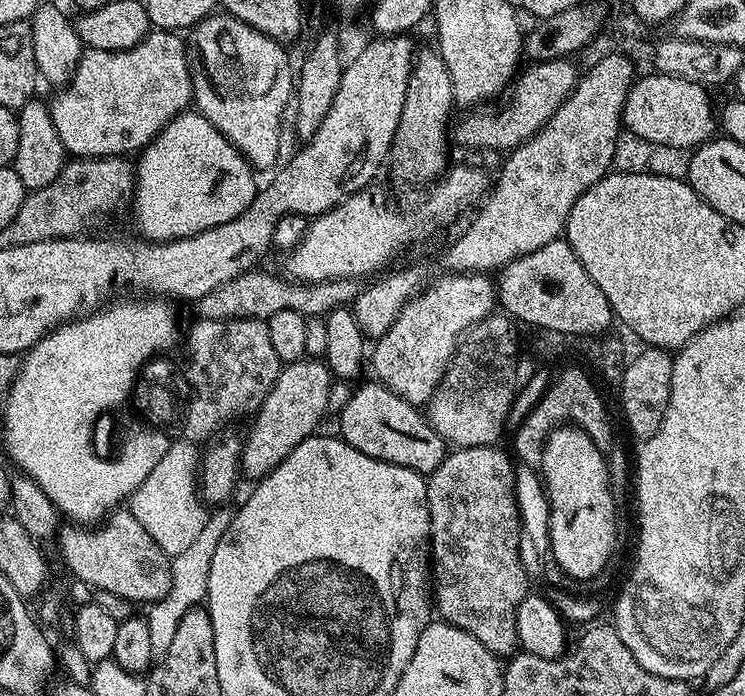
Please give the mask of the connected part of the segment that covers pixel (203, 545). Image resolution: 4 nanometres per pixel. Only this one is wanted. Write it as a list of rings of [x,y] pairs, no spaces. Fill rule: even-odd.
[[[226,506],[213,509],[208,516],[205,526],[198,534],[197,541],[185,549],[185,553],[173,557],[171,568],[171,588],[165,598],[157,600],[147,609],[147,617],[151,626],[151,641],[154,643],[153,655],[164,656],[174,640],[178,623],[182,620],[189,609],[197,607],[206,597],[209,588],[210,565],[213,562],[214,550],[222,540],[222,536],[229,528],[232,521],[233,511]]]

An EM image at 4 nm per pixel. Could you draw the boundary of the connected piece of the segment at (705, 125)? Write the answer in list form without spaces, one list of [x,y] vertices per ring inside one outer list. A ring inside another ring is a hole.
[[[653,71],[652,76],[641,75],[635,81],[624,103],[622,124],[627,131],[649,142],[665,146],[695,149],[705,140],[713,139],[718,128],[718,112],[712,109],[709,89],[698,82]]]

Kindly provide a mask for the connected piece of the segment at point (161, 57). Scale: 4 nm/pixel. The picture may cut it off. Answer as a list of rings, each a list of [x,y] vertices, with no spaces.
[[[152,30],[142,43],[130,50],[107,52],[89,48],[81,54],[71,80],[57,91],[60,93],[48,104],[54,118],[54,130],[58,130],[58,138],[62,138],[62,146],[69,157],[95,158],[139,153],[175,116],[193,103],[190,52],[185,37],[183,40],[180,36],[183,35],[172,30]]]

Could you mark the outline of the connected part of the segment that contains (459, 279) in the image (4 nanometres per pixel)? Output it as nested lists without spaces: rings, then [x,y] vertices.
[[[444,274],[437,284],[429,283],[423,291],[413,296],[404,305],[399,318],[392,323],[390,330],[386,330],[386,334],[382,334],[375,341],[376,349],[373,352],[371,349],[370,368],[372,364],[373,370],[376,371],[375,379],[385,384],[390,390],[394,390],[398,398],[406,398],[406,402],[417,406],[427,405],[432,395],[436,393],[440,379],[448,371],[448,366],[452,363],[462,337],[473,324],[493,315],[495,308],[492,307],[497,307],[497,285],[493,281],[491,284],[488,280],[491,279],[484,274]]]

